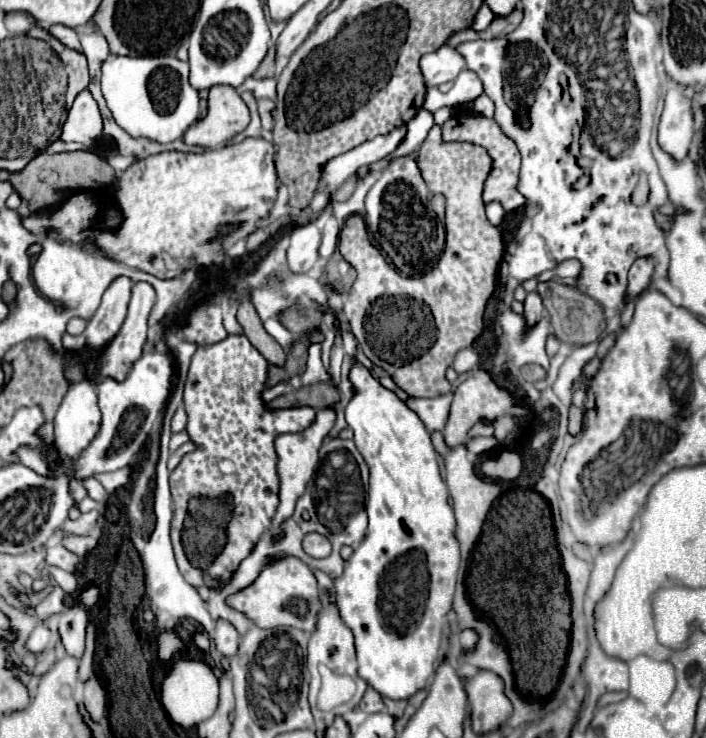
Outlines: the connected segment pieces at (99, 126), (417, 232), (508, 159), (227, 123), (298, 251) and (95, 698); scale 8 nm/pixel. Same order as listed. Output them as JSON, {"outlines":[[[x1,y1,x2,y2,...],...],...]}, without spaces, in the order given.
{"outlines":[[[85,89,77,95,73,101,73,107,69,109,69,115,61,129,61,141,63,143,85,143,91,145,103,131,103,119,97,109,97,103,93,101,91,93]],[[409,157,391,161,365,199,365,223,369,233,393,261,395,269,407,277,425,275,437,265,441,257,441,241,437,241,437,219,427,217,427,205,429,191,417,171,415,161]],[[477,113,455,115,455,117,451,117,443,125,443,141,467,141,467,143,481,145,481,147,485,147,489,151,489,155,493,157,493,169,491,169,491,175,487,179,487,187,483,191,485,203,497,201,503,206,503,201,507,201,511,197,511,193,517,191,519,169,521,169,521,155,519,155,519,149,515,147,513,139,509,139,501,131,501,127,497,125,495,119,487,119,487,117,481,117]],[[215,85,215,87,209,89,209,95,207,95,207,115,201,117,201,119,197,119,185,131,183,141,187,145,201,145,205,149,217,149,217,147,223,147,225,141,229,141,231,137,235,137,237,133,241,133,247,125,249,125,249,109,241,101,241,97,237,95,237,91,233,87]],[[315,223,295,227,291,233,291,245,287,249,289,269,297,275,307,273,319,261,319,243,321,231,315,227]],[[97,675,85,681,85,707,91,713,95,721,101,721,107,710,107,693,105,687]]]}

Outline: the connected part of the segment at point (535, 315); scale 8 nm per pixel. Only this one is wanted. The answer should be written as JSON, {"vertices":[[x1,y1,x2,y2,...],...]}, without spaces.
{"vertices":[[533,291,533,293,527,293,527,299,525,299,523,305,525,305,525,319,527,319,529,325,537,323,537,321,543,317,543,313,545,313,541,295,535,293,535,291]]}

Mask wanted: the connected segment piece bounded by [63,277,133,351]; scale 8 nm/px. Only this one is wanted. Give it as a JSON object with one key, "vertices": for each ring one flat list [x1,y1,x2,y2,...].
{"vertices":[[117,277,113,283,107,287,103,301,95,315,89,319,87,329,79,337,63,335,63,347,67,351,83,351,83,349,105,349,115,335,119,333,125,315,127,315,127,305,131,299,131,287,133,281,129,277]]}

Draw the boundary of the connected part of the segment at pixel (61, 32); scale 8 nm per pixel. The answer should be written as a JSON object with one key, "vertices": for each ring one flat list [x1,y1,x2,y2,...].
{"vertices":[[51,25,47,29,55,39,59,39,63,45,71,47,71,49,79,49,79,39,77,33,71,27,63,27,63,25]]}

